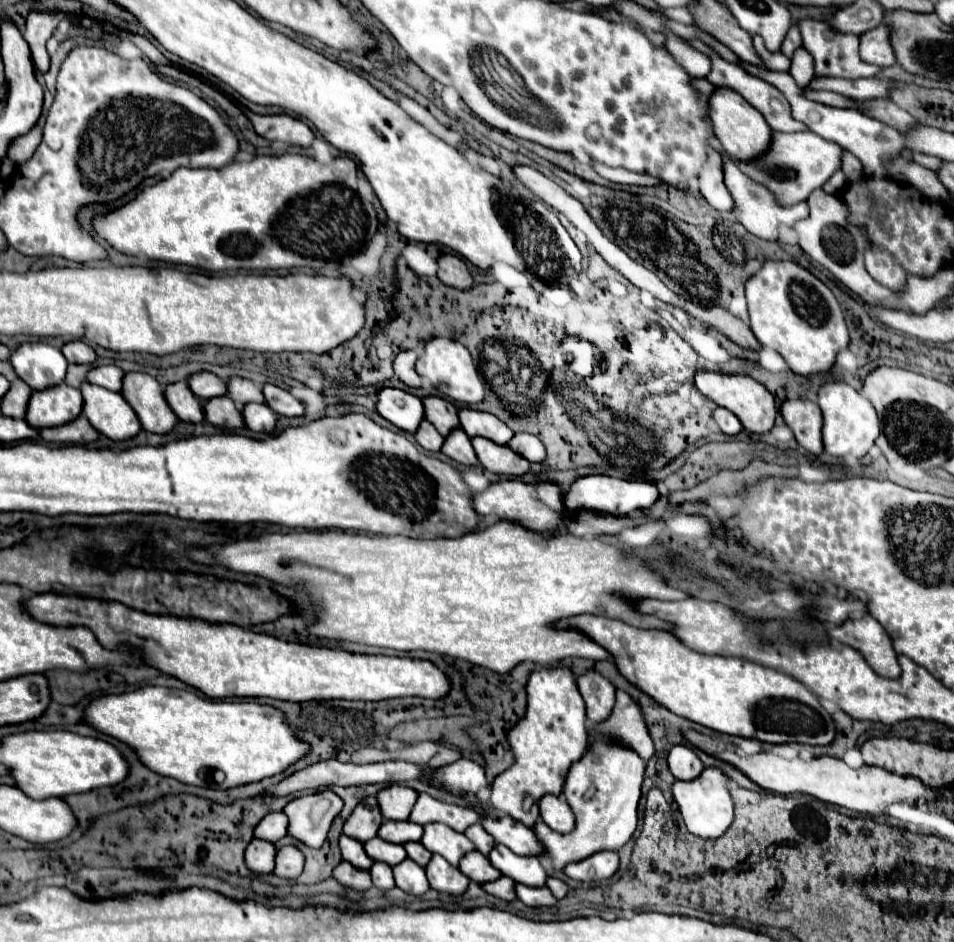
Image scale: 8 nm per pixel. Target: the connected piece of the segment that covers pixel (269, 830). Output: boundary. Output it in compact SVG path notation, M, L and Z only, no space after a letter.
M270 813L258 823L258 827L254 829L254 837L276 843L286 835L286 823L288 819L284 813Z

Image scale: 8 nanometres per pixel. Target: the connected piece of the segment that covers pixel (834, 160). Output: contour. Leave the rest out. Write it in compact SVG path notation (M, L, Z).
M814 131L774 133L774 141L766 155L762 155L754 163L738 163L738 167L754 181L774 191L782 203L790 205L806 199L814 189L822 187L832 177L832 173L842 169L842 155L844 149L838 143L824 139Z

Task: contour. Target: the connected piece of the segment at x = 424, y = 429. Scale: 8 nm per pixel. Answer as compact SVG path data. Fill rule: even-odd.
M422 419L420 427L418 427L418 431L416 431L416 441L418 441L424 449L428 449L428 451L440 451L442 443L444 443L444 437L436 431L436 427L434 427L430 421Z

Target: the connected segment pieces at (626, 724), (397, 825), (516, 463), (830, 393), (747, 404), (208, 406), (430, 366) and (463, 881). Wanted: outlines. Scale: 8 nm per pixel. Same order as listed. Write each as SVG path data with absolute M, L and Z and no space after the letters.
M626 691L616 693L616 705L612 715L598 725L588 725L588 743L594 741L594 733L608 733L612 739L634 747L646 761L654 755L654 741L644 719L642 707Z
M384 821L378 829L378 837L388 843L408 843L408 841L420 841L422 827L412 821Z
M474 437L472 445L480 463L492 473L520 477L530 469L530 463L514 453L508 445L498 445L486 437Z
M828 381L818 391L818 405L824 415L824 429L822 429L824 451L836 457L842 455L864 457L868 449L874 445L876 437L880 435L880 423L872 403L852 385L844 381Z
M698 371L696 373L696 387L702 395L712 399L716 405L730 409L750 433L766 433L772 429L776 419L776 403L772 393L752 379L750 375L726 375L726 373L714 373L714 371Z
M226 395L208 399L204 403L204 419L216 427L228 427L228 429L238 429L244 425L240 409Z
M434 337L426 343L424 353L418 357L416 361L416 371L420 377L428 379L436 389L440 389L440 393L452 401L460 401L460 403L478 403L484 399L484 383L480 379L480 373L474 365L474 359L470 355L470 351L448 337Z
M434 855L430 859L430 863L426 865L426 875L428 875L432 889L436 889L440 893L448 893L448 895L462 895L470 883L470 879L466 875L462 875L460 869L452 867L440 855Z

